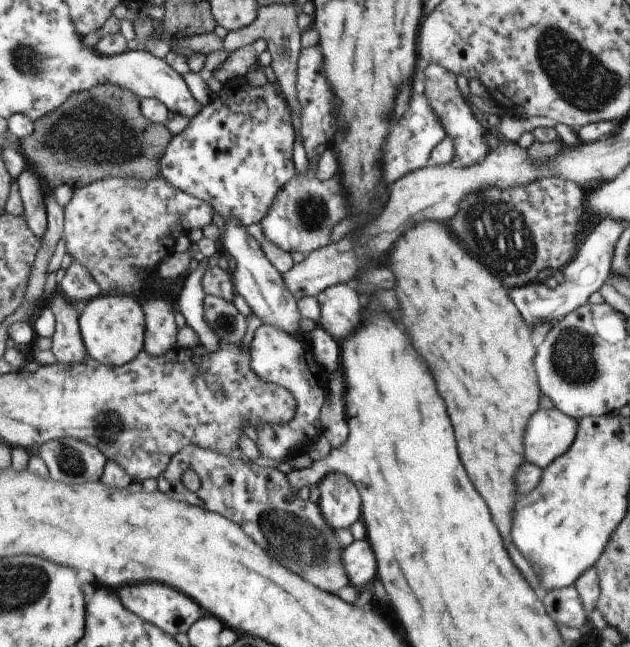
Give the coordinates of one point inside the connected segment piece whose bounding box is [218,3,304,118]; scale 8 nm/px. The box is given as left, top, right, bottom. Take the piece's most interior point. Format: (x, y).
(277, 24)

